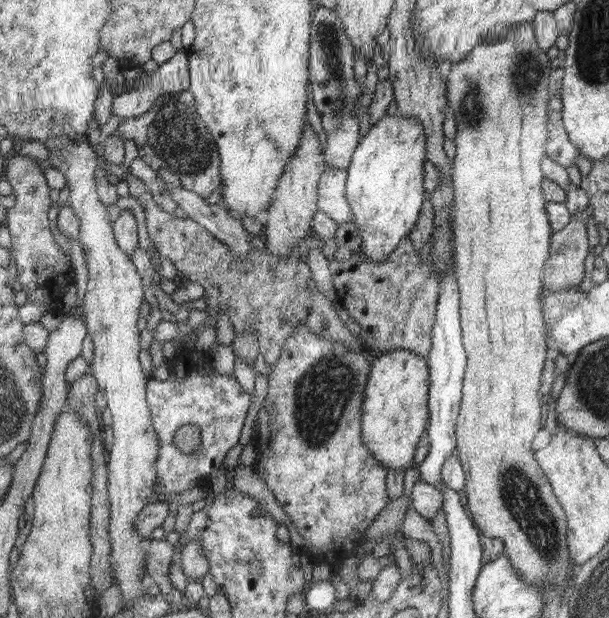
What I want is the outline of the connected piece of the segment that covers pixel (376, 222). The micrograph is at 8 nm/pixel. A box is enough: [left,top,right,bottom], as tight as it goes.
[346,113,427,261]

